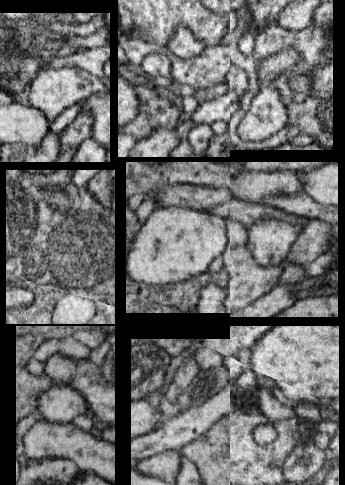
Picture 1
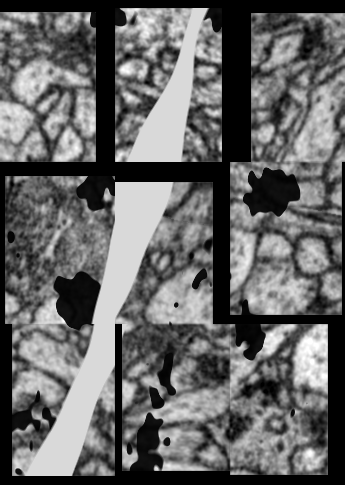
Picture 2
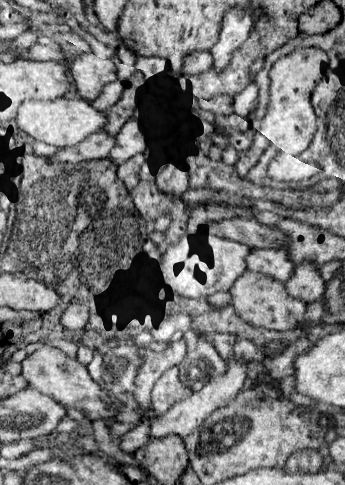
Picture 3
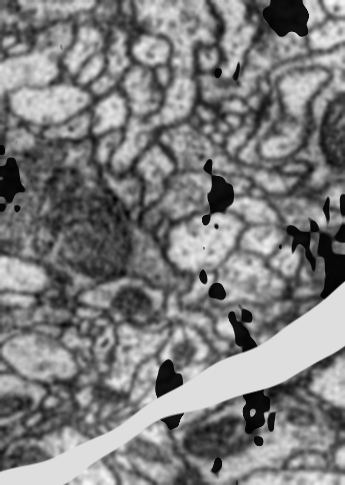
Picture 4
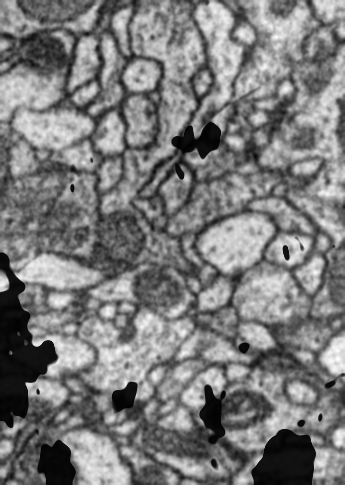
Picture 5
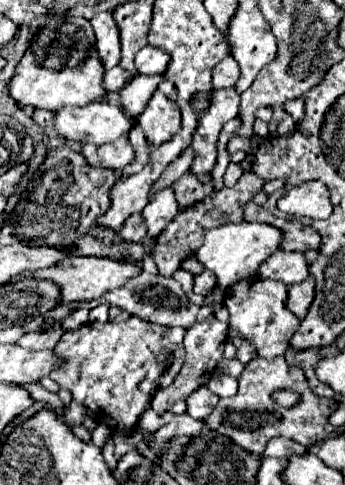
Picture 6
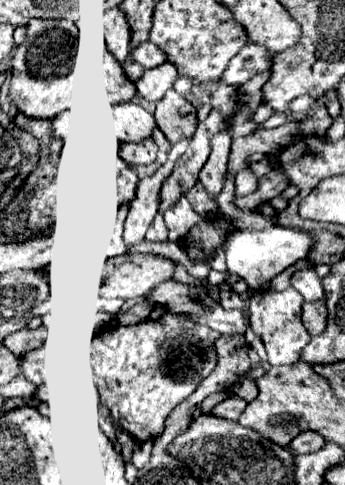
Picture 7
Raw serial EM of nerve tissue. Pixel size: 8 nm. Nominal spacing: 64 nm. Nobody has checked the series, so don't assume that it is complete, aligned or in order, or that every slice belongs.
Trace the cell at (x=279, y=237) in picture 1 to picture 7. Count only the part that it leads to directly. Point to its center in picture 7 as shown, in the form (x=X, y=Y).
(x=314, y=315)

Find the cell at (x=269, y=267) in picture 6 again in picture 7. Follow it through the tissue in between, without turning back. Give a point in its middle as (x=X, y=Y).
(x=308, y=283)

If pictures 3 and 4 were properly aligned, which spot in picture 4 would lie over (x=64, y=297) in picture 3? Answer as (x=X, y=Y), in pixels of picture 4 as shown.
(x=40, y=276)

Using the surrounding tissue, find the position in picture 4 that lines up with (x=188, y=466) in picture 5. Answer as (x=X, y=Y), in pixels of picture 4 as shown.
(x=172, y=482)

